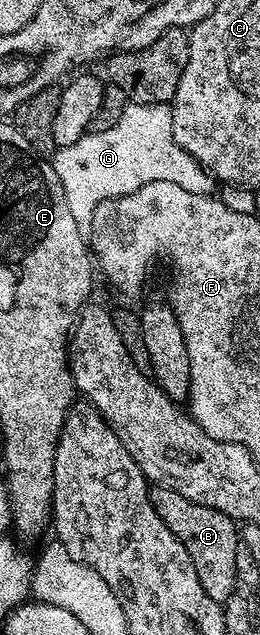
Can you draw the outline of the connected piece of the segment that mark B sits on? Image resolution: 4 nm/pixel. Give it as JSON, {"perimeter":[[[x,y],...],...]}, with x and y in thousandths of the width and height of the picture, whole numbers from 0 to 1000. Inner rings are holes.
{"perimeter":[[[585,762],[577,778],[588,803],[723,868],[788,934],[812,943],[865,950],[881,937],[896,937],[912,918],[912,861],[927,850],[908,822],[819,798],[712,786],[712,780],[665,773],[642,764]]]}

